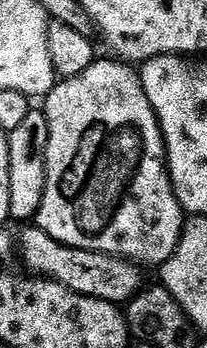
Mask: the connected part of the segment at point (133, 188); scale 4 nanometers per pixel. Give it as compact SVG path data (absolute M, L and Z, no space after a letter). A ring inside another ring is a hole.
M113 59L92 63L88 70L84 70L78 76L72 76L55 83L53 90L47 92L44 97L46 103L46 148L44 144L44 179L41 181L42 196L36 215L36 224L50 239L67 248L79 248L89 252L103 252L106 256L117 256L119 260L129 260L139 266L154 264L160 266L176 250L178 239L182 237L182 225L184 213L178 199L174 197L174 190L170 186L170 178L164 167L164 146L160 141L160 129L154 111L150 109L150 103L142 93L139 77L133 67Z

